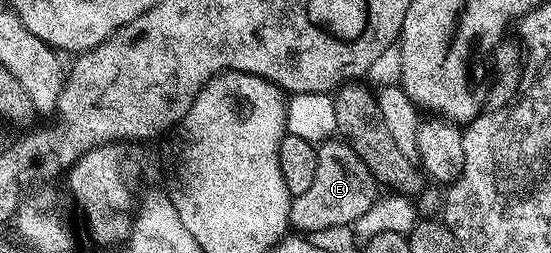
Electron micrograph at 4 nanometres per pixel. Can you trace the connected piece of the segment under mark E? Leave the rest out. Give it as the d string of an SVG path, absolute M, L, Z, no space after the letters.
M330 139L319 144L317 151L316 176L312 178L312 187L290 202L289 228L302 235L311 235L337 225L353 226L380 197L380 185L346 142Z

